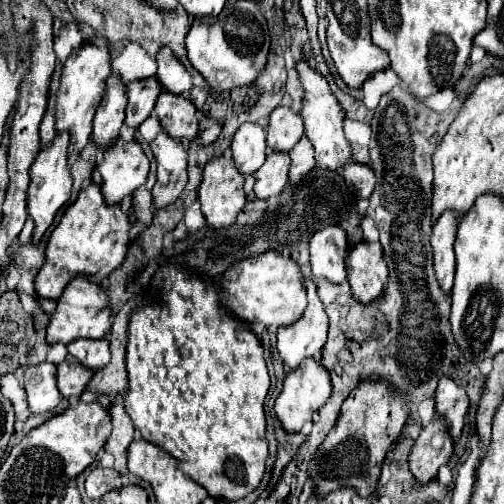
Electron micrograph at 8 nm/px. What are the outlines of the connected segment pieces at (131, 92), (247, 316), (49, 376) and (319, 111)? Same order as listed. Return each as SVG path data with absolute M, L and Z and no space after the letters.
M151 76L151 78L145 78L145 80L129 82L125 88L127 88L127 118L125 118L125 124L131 126L131 128L137 128L153 112L157 96L161 94L161 84L155 76Z
M269 250L265 254L239 260L223 272L221 302L245 322L263 322L265 326L289 326L299 320L307 308L307 290L303 288L303 268L291 256Z
M43 362L37 366L29 366L25 370L25 390L27 390L27 402L33 414L43 414L53 410L59 402L59 390L55 380L57 366L51 362Z
M299 62L297 72L299 72L299 78L301 78L303 90L305 90L305 106L303 106L303 112L301 112L301 116L305 120L305 136L311 140L311 144L315 148L317 166L323 168L323 170L335 172L341 166L353 162L351 144L347 142L345 132L343 132L345 110L339 104L339 100L333 96L331 88L329 88L329 82L317 70L311 70L307 62Z

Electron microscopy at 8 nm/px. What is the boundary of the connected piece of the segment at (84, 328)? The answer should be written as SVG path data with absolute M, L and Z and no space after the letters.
M75 278L67 284L63 296L57 300L57 310L51 316L47 326L47 342L49 344L71 344L77 338L103 338L111 330L111 308L107 292L87 282L85 278Z

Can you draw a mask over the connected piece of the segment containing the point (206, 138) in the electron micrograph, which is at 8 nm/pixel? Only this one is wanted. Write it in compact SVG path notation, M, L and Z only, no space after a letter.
M201 118L201 122L199 122L199 142L203 146L213 144L219 138L219 134L221 134L221 124L219 122L215 122L211 118Z

